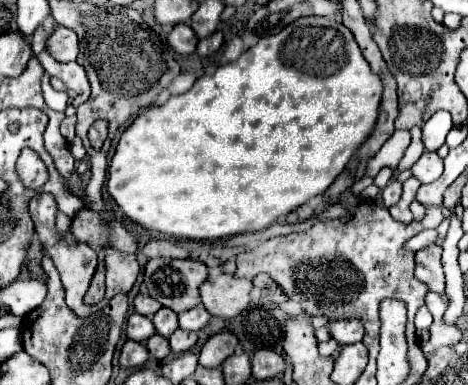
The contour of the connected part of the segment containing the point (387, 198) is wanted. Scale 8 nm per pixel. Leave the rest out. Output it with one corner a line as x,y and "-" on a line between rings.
401,181
389,183
389,185
381,191
381,197
383,197
383,205
385,205
385,207
395,205
395,203
399,201
399,197
401,197

